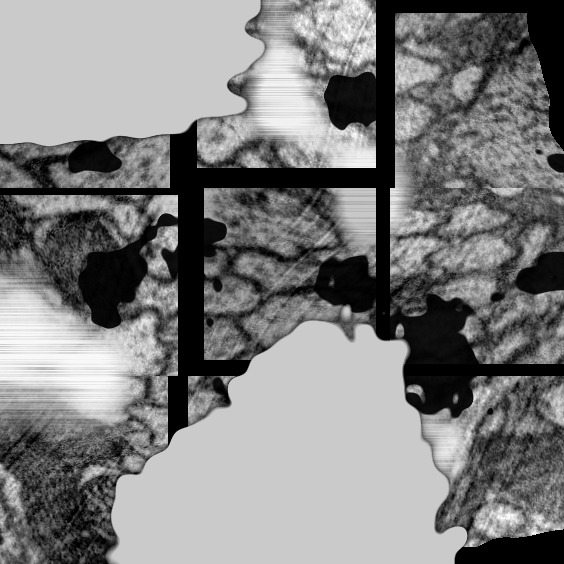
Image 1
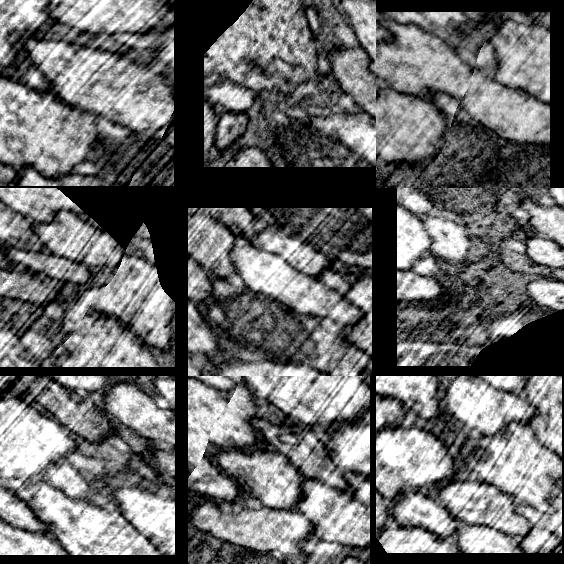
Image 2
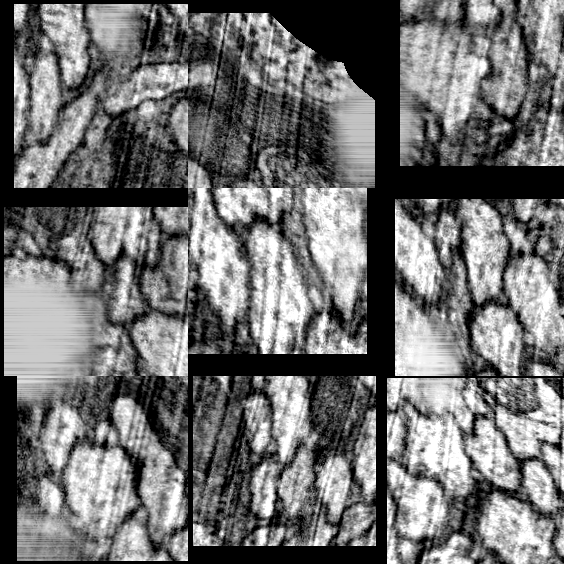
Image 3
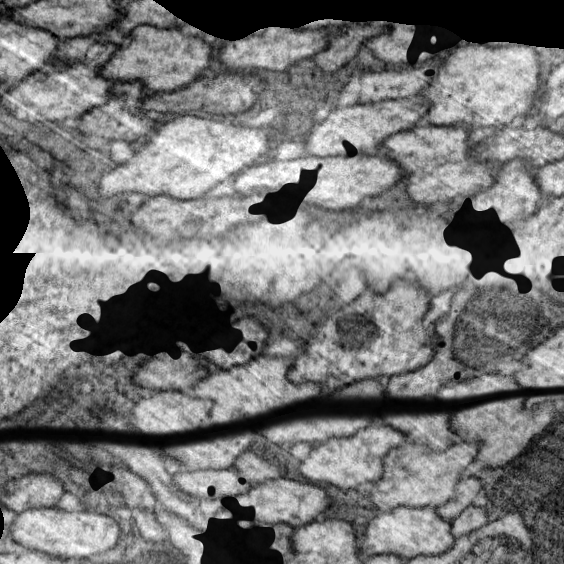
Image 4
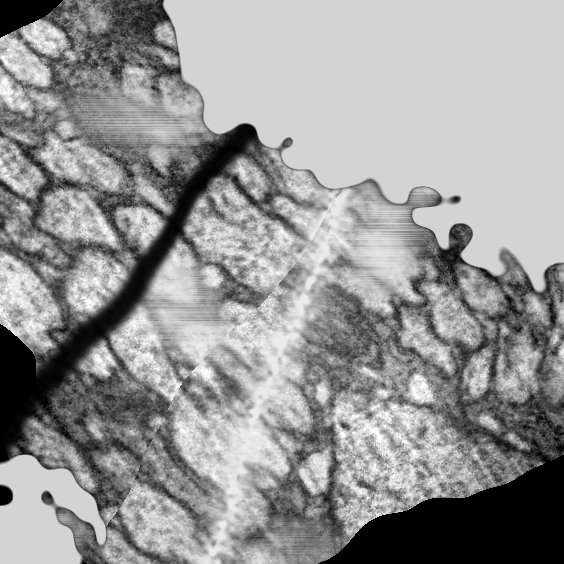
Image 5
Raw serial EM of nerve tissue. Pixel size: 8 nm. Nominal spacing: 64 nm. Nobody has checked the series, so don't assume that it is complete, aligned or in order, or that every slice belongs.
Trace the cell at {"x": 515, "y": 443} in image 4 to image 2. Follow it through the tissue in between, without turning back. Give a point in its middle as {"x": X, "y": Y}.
{"x": 397, "y": 128}

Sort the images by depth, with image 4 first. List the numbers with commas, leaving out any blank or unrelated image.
4, 1, 5, 3, 2

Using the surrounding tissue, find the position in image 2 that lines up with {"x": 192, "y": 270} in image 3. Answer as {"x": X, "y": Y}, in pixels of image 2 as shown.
{"x": 1, "y": 328}

